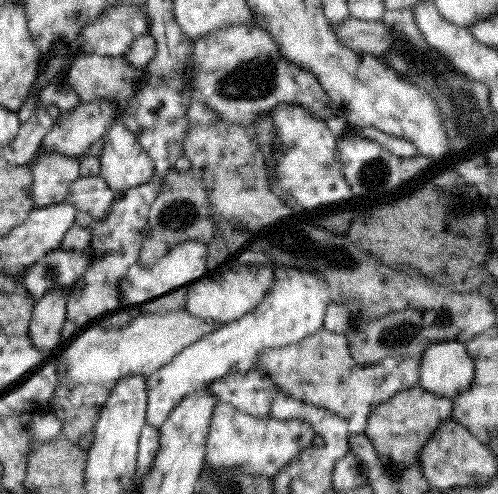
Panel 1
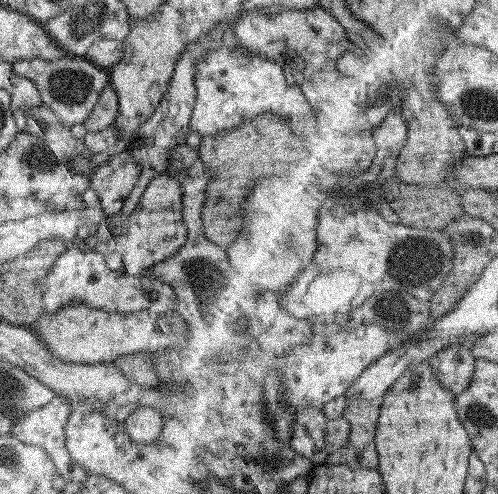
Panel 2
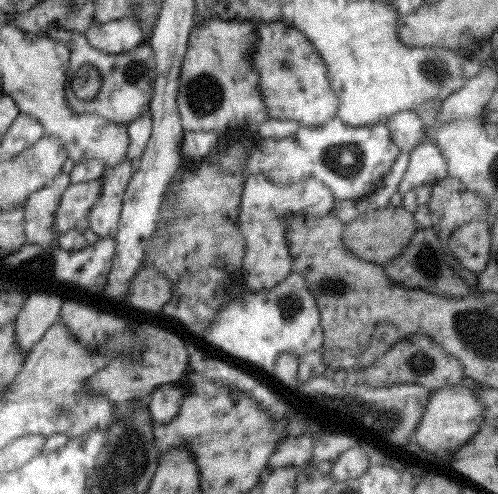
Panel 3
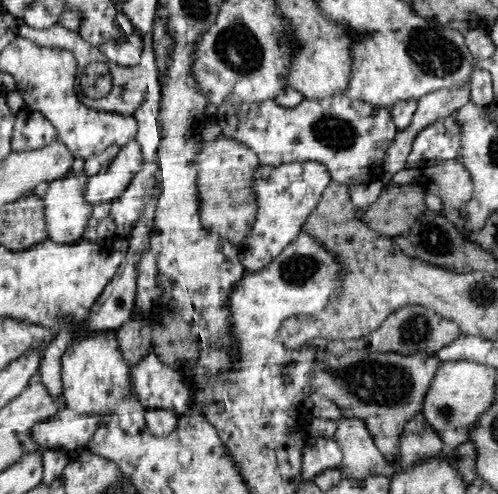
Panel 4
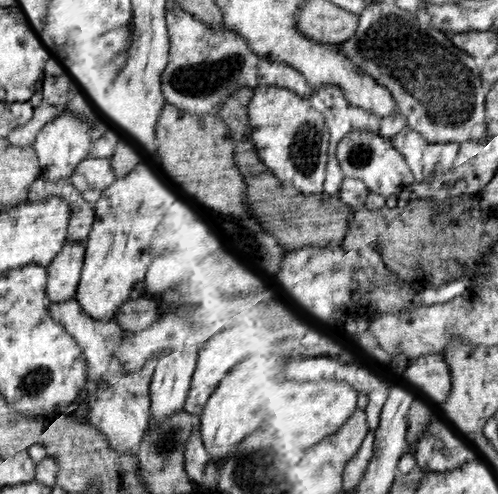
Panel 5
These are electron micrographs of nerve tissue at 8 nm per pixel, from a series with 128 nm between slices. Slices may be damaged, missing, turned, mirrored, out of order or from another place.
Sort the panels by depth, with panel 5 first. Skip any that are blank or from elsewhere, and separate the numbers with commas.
5, 1, 3, 4, 2

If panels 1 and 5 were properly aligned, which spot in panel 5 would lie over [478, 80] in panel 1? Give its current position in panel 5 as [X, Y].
[455, 63]

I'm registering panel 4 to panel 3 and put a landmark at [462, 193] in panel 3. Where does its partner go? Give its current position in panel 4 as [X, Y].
[459, 172]

